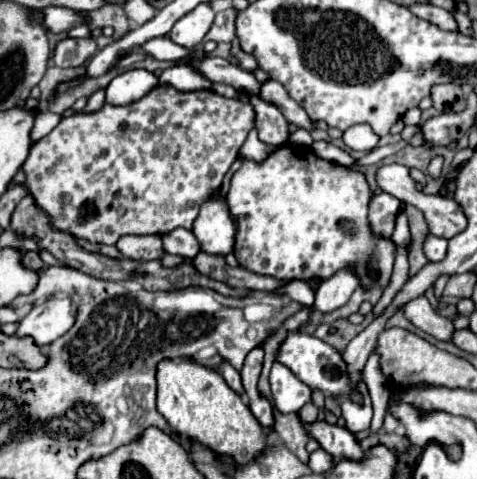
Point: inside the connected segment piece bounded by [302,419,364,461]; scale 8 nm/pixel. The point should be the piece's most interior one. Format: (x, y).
(335, 440)

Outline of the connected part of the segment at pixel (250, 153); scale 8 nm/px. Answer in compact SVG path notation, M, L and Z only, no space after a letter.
M252 129L252 133L248 135L246 143L244 143L244 145L242 145L242 149L240 149L240 155L242 155L244 159L262 161L268 153L272 153L272 149L276 149L276 147L262 143L262 141L258 139L258 135L256 135L256 129Z

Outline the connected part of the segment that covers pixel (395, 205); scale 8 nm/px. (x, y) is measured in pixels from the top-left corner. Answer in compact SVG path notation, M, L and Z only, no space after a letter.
M376 195L372 199L370 205L370 213L368 219L372 221L372 229L376 229L376 233L384 233L384 237L390 237L394 231L394 221L398 211L404 209L404 203L394 199L392 195Z

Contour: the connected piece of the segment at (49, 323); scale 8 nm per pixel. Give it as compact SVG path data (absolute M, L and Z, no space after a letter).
M50 297L20 321L16 337L34 337L36 345L50 345L76 323L76 311L70 297Z

